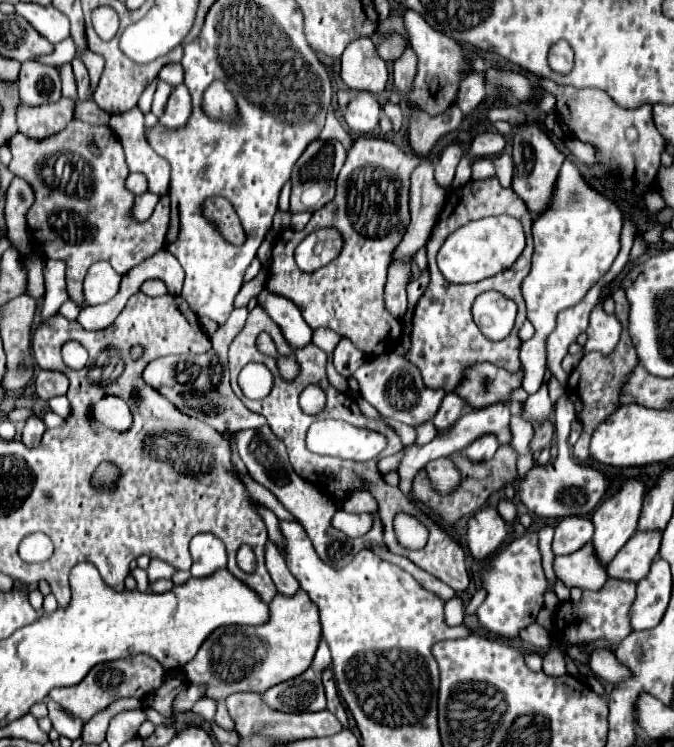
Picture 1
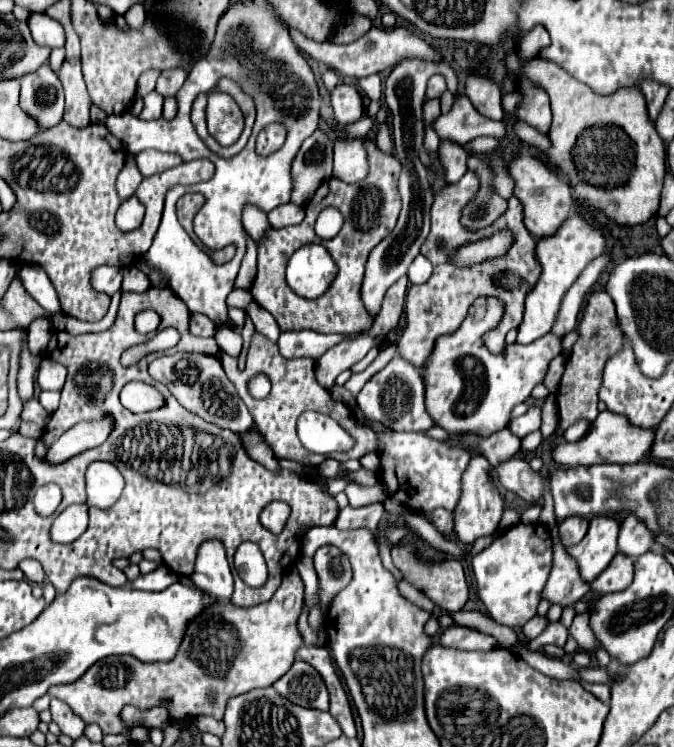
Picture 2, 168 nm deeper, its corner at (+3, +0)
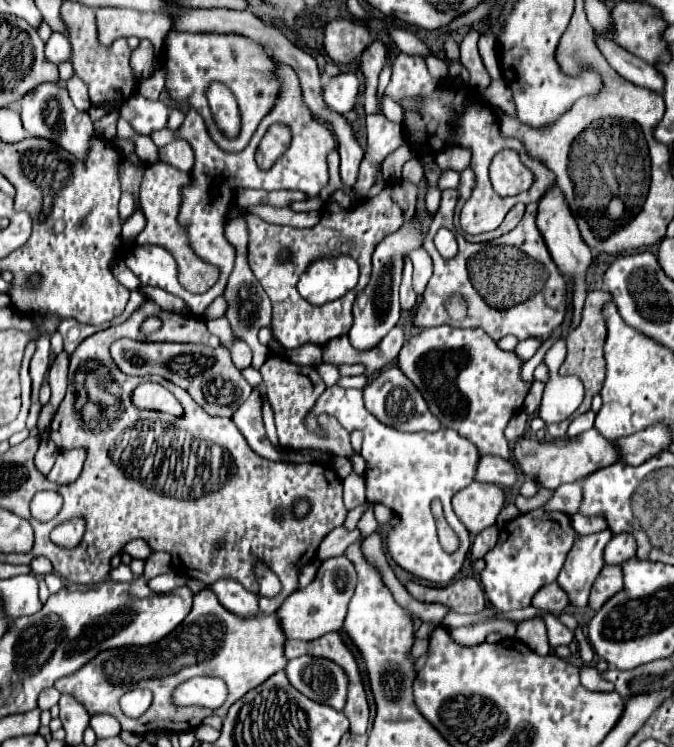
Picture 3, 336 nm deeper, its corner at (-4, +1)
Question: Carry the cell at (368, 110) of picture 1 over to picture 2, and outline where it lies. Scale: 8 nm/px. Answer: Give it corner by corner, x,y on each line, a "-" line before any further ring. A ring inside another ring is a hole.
338,84
330,92
330,100
332,100
332,108
334,108
334,118
340,124
356,122
364,114
362,96
358,94
358,90
354,86

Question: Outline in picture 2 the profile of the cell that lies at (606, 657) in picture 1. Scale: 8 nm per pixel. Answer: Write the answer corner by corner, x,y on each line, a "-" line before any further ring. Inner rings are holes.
588,613
577,614
569,628
569,634
577,641
580,648
594,650
596,640
592,634
592,628
588,626

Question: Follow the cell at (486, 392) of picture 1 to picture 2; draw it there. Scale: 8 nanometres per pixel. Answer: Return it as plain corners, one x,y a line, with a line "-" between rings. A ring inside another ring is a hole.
478,298
470,310
468,316
464,318
462,326
448,336
440,336
434,344
434,350
430,352
428,360
422,366
422,380
426,386
426,410
432,416
432,420
436,424
440,424
446,432
450,434
476,434
476,436
490,436
502,428
508,426
510,422
510,412
516,404
526,402
532,388
536,384
542,382
546,368
550,364
550,360
554,356
560,354
560,342
562,338
554,336
554,334
546,334
540,340
532,342
530,346
520,346
520,344
512,344
506,346
504,352
500,354
490,354
488,348
482,342
482,334
492,330
492,326
496,326
496,322
502,318
502,306
500,300
496,298

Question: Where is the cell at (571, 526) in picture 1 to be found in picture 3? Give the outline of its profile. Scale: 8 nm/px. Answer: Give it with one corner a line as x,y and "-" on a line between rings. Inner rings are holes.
579,513
571,517
571,525
579,535
591,535
591,533
599,533
607,529
607,521
603,517
585,517

